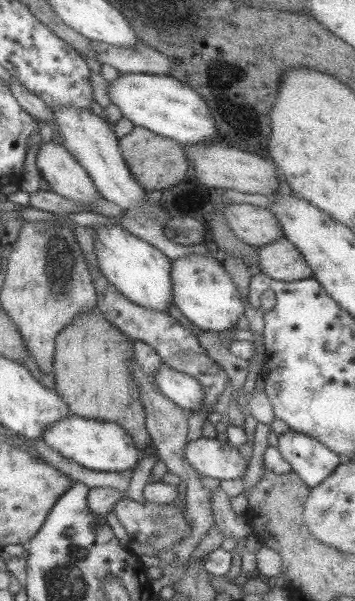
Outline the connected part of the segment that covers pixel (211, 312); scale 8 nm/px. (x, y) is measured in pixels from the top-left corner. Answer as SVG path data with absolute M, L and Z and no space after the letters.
M189 253L188 255L173 259L170 268L170 281L173 305L177 306L189 323L200 330L219 333L223 330L233 329L237 319L244 315L245 305L243 305L242 296L237 290L235 283L231 280L222 262L207 253Z

